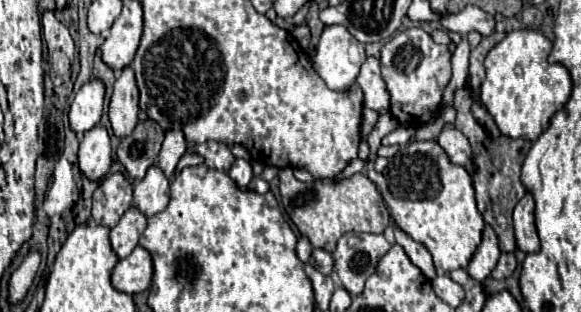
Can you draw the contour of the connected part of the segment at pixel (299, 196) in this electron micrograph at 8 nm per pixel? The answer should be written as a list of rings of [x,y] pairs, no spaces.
[[[286,167],[280,169],[278,177],[284,211],[314,247],[332,253],[338,239],[348,231],[384,233],[384,229],[390,225],[390,213],[384,205],[384,199],[380,197],[376,185],[364,173],[356,173],[350,179],[338,183],[334,183],[332,179],[316,179],[314,183],[302,183],[294,177],[292,169]]]

